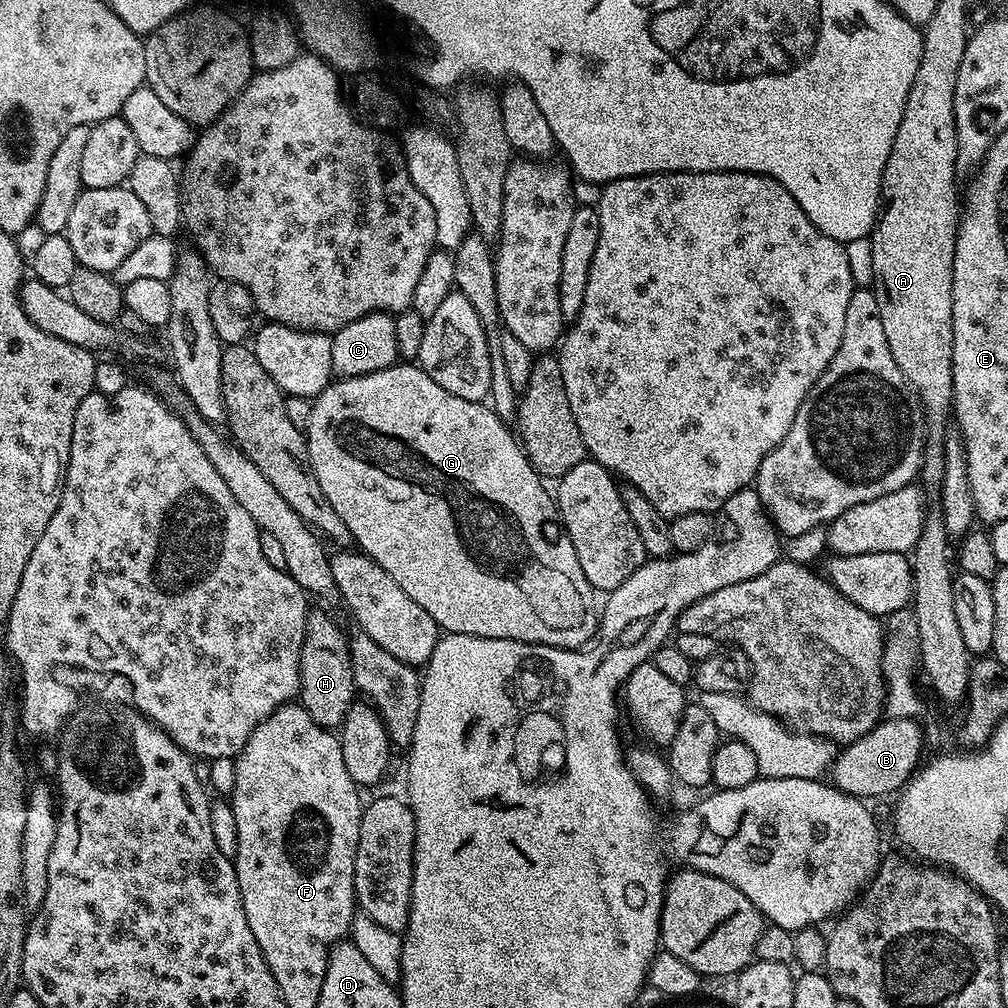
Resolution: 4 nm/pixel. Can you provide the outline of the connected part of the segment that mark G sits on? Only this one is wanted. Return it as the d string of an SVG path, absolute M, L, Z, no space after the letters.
M397 362L392 367L378 370L374 374L333 379L332 383L324 387L320 395L315 397L310 422L306 429L306 439L308 442L308 461L312 463L312 473L318 478L318 486L322 486L322 494L326 494L326 502L330 502L330 506L334 506L334 514L338 514L338 518L342 518L342 522L346 522L346 530L350 530L355 547L374 562L378 562L378 566L382 566L382 570L386 570L386 574L390 574L390 578L394 578L394 582L398 582L398 586L402 586L402 590L406 590L406 594L410 594L410 598L414 598L414 602L418 602L418 606L422 606L426 610L426 614L430 614L430 618L434 618L437 628L448 634L481 636L491 640L521 640L527 644L545 644L551 648L580 650L585 647L584 639L591 632L593 635L598 624L597 593L590 586L590 582L586 582L586 574L582 574L582 566L576 557L572 540L562 531L561 525L558 523L558 509L553 493L549 489L548 492L544 489L545 481L532 469L532 463L528 461L528 456L520 447L520 441L514 435L513 429L509 425L503 424L499 414L492 411L487 403L458 398L454 394L450 394L450 390L442 390L442 386L438 386L438 382L434 382L434 378L430 378L430 374L426 374L424 369L415 363Z

